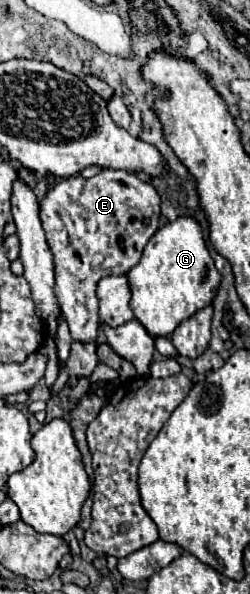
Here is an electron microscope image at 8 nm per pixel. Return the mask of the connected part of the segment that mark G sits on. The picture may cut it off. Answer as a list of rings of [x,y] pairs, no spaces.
[[[178,216],[174,222],[160,226],[144,246],[140,262],[128,272],[128,282],[134,298],[134,316],[152,336],[170,336],[178,322],[212,304],[220,284],[202,226],[190,216]]]

